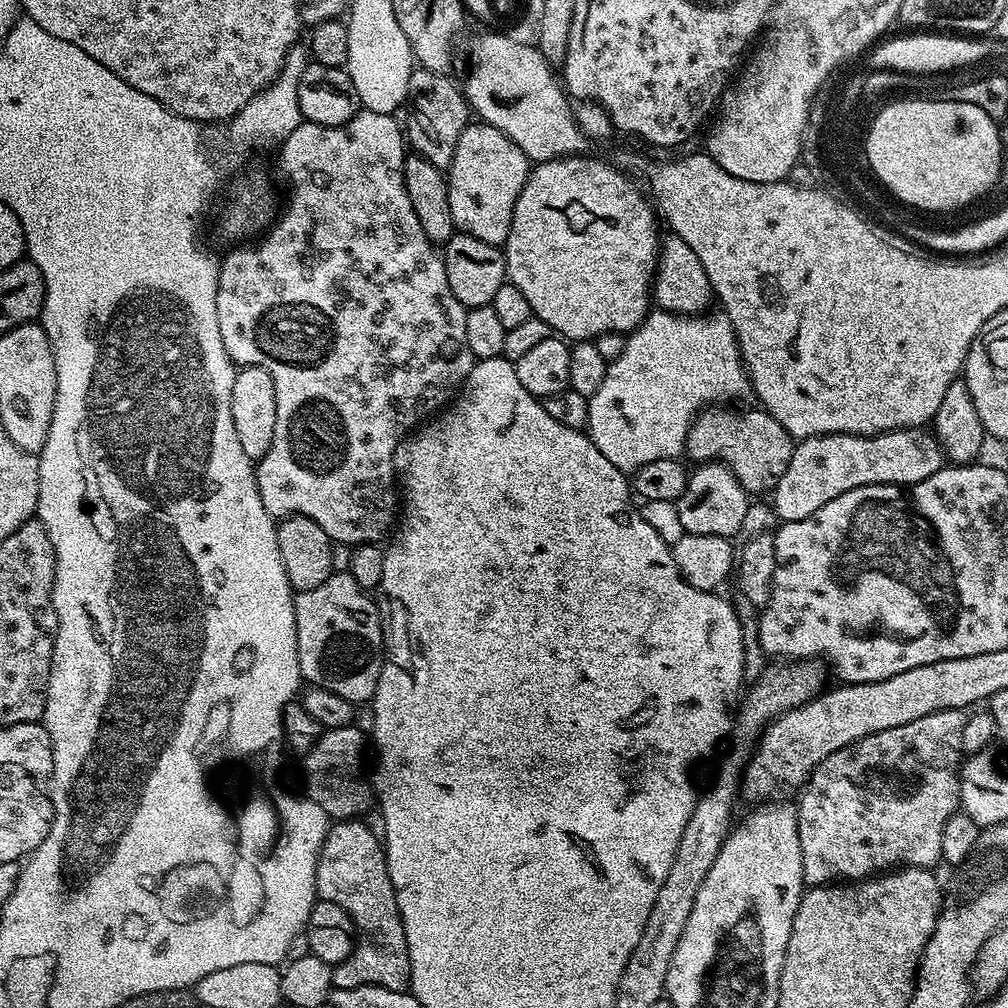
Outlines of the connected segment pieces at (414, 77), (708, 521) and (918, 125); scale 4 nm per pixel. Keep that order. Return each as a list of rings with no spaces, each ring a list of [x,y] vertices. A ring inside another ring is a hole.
[[[413,67],[406,104],[406,140],[411,151],[426,158],[426,162],[434,162],[434,166],[445,170],[452,165],[458,138],[470,123],[470,109],[461,85],[457,81],[455,84],[450,77],[443,72]]]
[[[707,461],[697,465],[690,473],[686,490],[676,501],[680,522],[685,532],[692,534],[716,534],[732,538],[743,526],[748,514],[749,493],[734,478],[728,466],[719,461]]]
[[[896,98],[893,104],[881,107],[876,114],[880,120],[874,121],[872,128],[872,144],[868,144],[868,148],[872,148],[872,164],[876,167],[876,172],[880,172],[880,176],[884,176],[884,180],[888,180],[888,184],[892,184],[892,188],[896,188],[896,192],[900,192],[900,196],[905,196],[907,200],[916,200],[916,204],[928,204],[928,208],[948,208],[952,204],[971,205],[973,202],[979,201],[976,192],[984,192],[984,188],[993,191],[997,187],[996,179],[1000,176],[1000,132],[997,121],[992,120],[985,110],[979,109],[978,106],[969,104],[969,102],[954,102],[947,98],[908,98],[912,100],[900,100],[904,98]]]

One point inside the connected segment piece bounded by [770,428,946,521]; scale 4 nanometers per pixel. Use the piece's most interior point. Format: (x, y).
(821, 467)

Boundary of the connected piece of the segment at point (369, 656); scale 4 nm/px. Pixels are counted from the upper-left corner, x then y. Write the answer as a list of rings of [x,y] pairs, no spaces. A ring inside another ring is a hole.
[[[346,570],[333,571],[322,586],[314,586],[314,590],[295,593],[294,614],[296,615],[296,649],[300,663],[300,675],[309,685],[325,688],[342,698],[353,702],[371,701],[376,693],[380,671],[386,659],[386,628],[382,623],[382,612],[376,609],[369,593],[354,582],[354,578]]]

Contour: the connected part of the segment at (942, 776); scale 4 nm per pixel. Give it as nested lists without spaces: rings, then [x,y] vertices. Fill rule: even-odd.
[[[942,710],[941,712],[935,712],[934,714],[926,714],[926,718],[914,718],[914,722],[906,722],[906,726],[894,726],[894,730],[882,730],[878,734],[870,734],[866,738],[862,738],[858,742],[854,742],[850,746],[846,746],[842,750],[838,750],[834,754],[830,754],[830,758],[826,758],[818,765],[808,777],[806,783],[803,785],[800,800],[796,804],[796,817],[798,818],[798,842],[802,846],[802,866],[804,867],[804,882],[808,886],[823,886],[831,884],[836,881],[855,882],[857,880],[866,880],[870,876],[877,874],[883,874],[889,870],[899,870],[901,868],[927,868],[931,869],[932,864],[940,864],[942,852],[942,832],[946,827],[947,820],[958,812],[960,808],[960,765],[962,763],[963,742],[962,732],[965,724],[965,713],[960,710]]]

